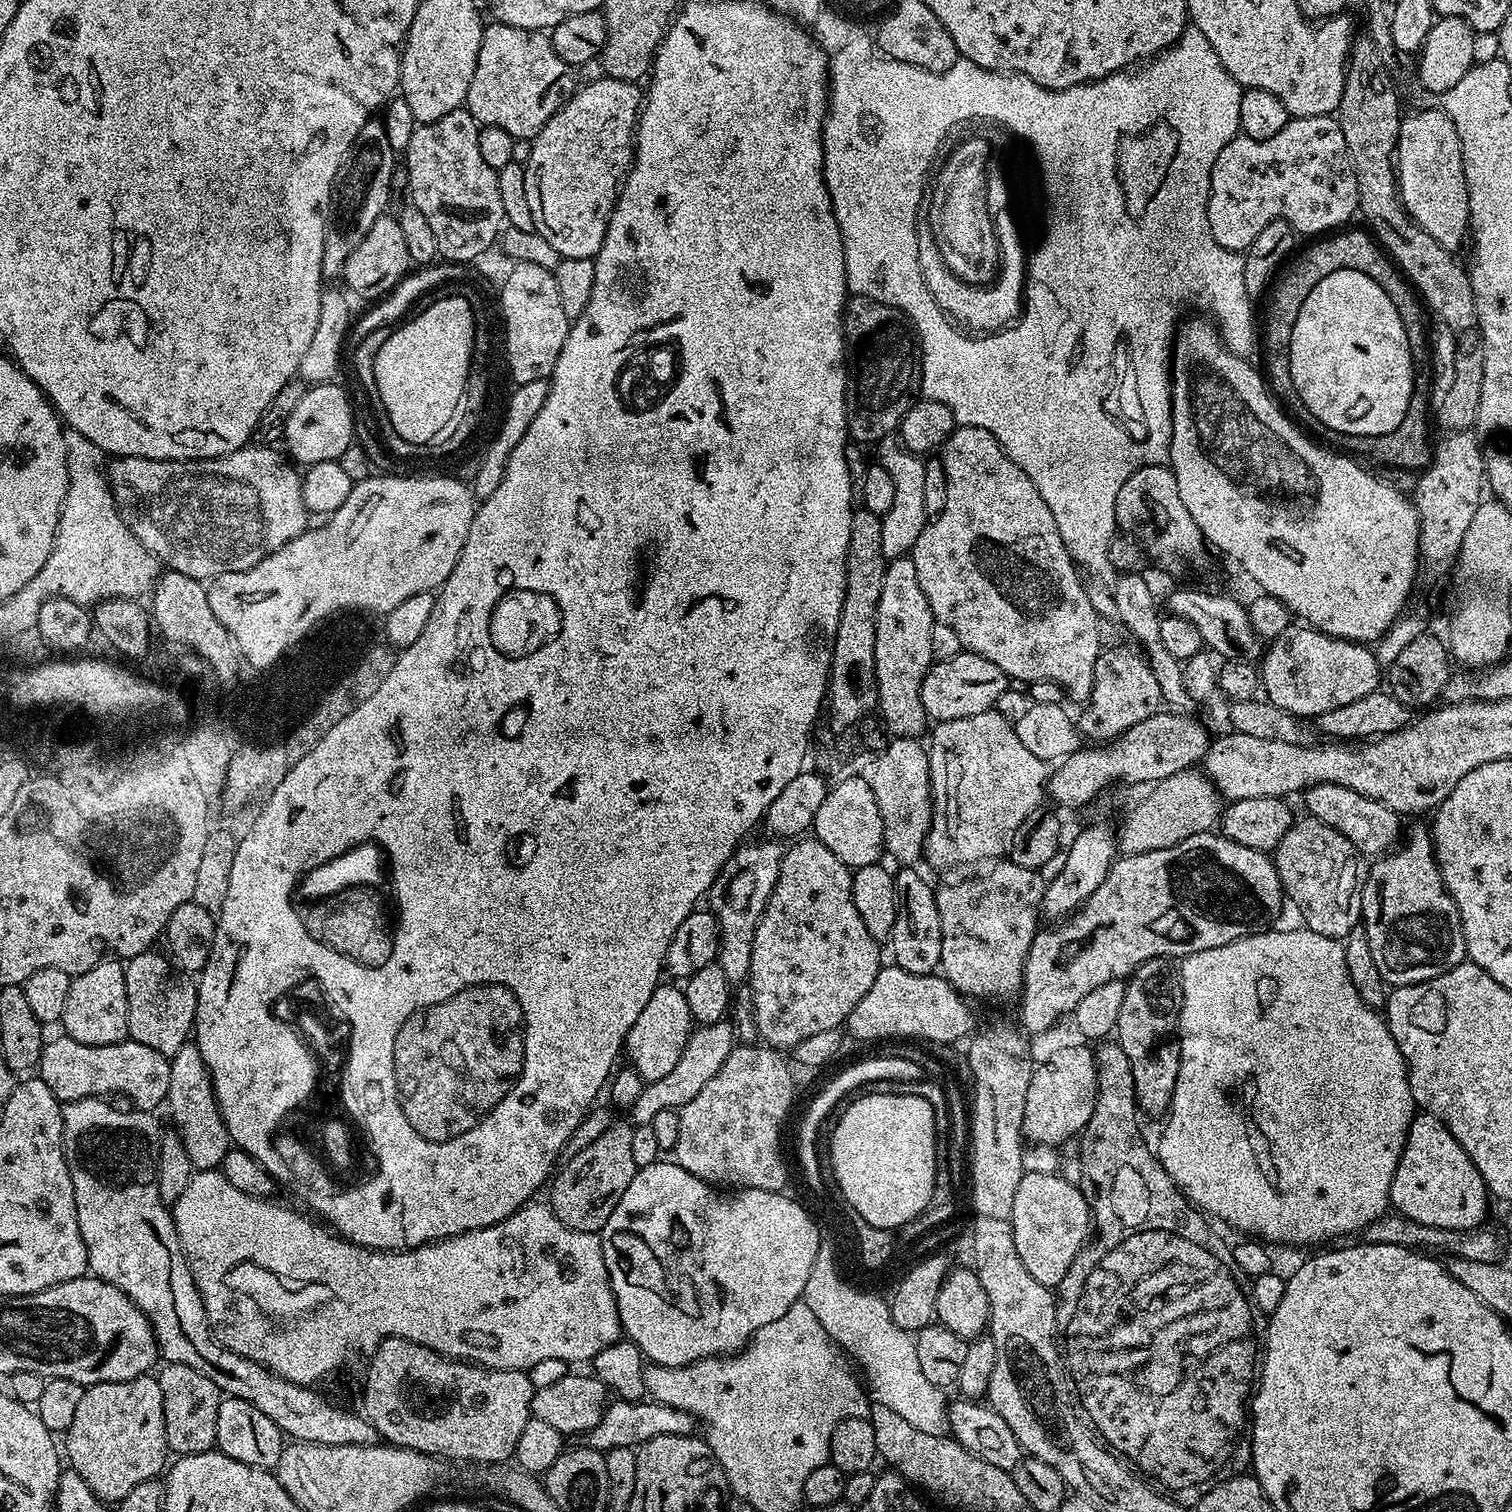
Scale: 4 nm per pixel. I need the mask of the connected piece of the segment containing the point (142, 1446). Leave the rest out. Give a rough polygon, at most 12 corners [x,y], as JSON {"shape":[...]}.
{"shape":[[159,1379],[87,1385],[67,1463],[100,1500],[170,1456]]}

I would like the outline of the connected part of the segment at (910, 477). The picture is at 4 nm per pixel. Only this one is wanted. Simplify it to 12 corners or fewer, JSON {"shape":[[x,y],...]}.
{"shape":[[895,435],[875,445],[894,482],[880,522],[885,561],[911,553],[929,521],[924,460]]}

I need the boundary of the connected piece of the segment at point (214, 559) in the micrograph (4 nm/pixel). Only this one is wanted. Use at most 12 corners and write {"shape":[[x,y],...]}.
{"shape":[[272,446],[212,460],[118,456],[118,514],[201,582],[309,527]]}

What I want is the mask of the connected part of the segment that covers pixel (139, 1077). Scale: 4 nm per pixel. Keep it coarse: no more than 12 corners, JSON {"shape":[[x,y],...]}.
{"shape":[[130,1038],[45,1043],[38,1079],[57,1100],[167,1101],[169,1057]]}

